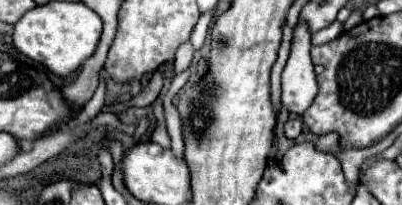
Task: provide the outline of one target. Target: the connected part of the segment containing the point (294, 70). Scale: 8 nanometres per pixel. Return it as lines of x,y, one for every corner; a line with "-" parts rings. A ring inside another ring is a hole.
299,21
293,29
291,53
283,69
283,105
297,115
303,115
317,95
317,79
311,63
311,33
307,23

